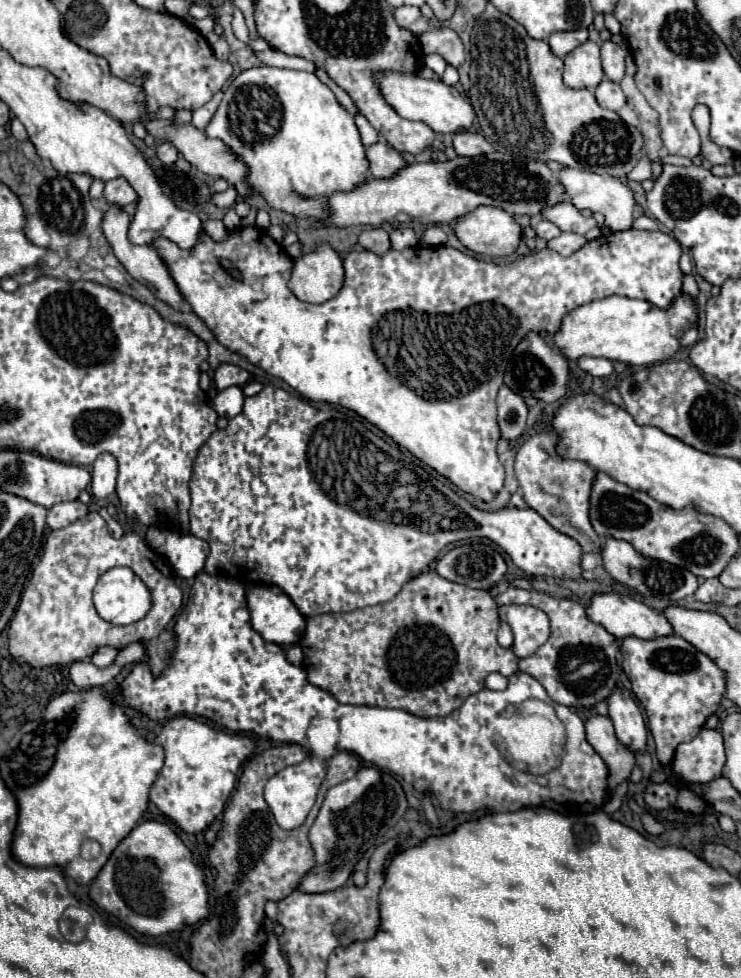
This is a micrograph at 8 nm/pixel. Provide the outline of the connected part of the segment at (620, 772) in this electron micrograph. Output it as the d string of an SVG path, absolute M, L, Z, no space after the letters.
M591 716L585 722L587 742L609 766L609 788L613 790L619 782L627 780L635 766L635 754L623 746L613 730L613 722L607 716Z

